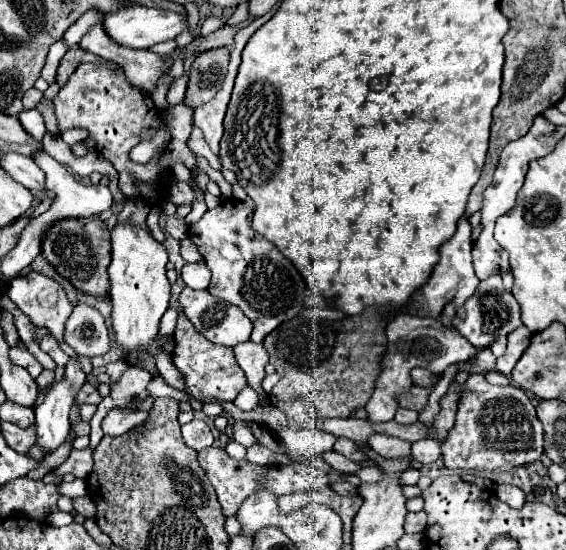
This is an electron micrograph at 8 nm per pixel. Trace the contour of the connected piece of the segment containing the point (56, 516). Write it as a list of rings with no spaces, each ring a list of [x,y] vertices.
[[[56,511],[52,515],[48,515],[48,523],[55,527],[61,527],[69,525],[73,522],[73,515],[71,513],[62,513],[62,511]]]

